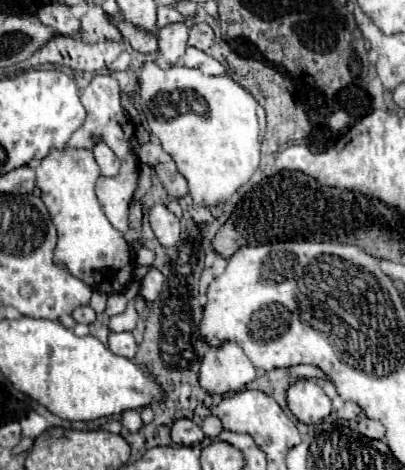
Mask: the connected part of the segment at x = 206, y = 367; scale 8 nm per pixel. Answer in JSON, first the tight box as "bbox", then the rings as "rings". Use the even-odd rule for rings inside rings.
{"bbox":[198,342,256,394],"rings":[[[226,342],[220,348],[210,348],[198,370],[198,382],[208,394],[238,392],[256,378],[252,362],[248,362],[244,350],[234,342]]]}

